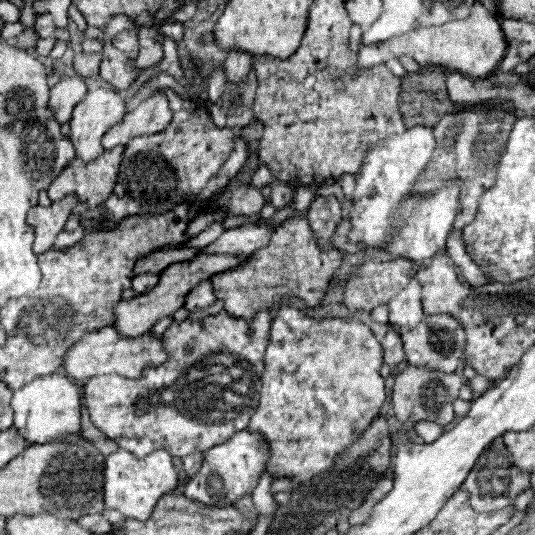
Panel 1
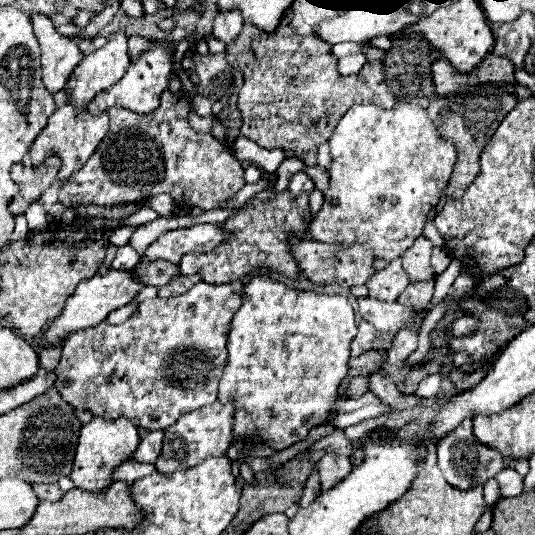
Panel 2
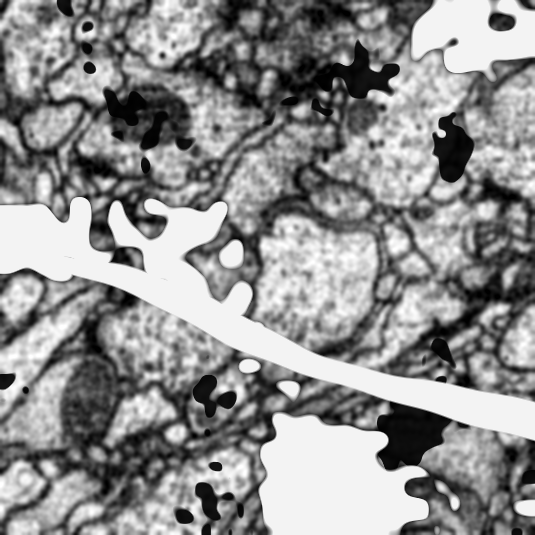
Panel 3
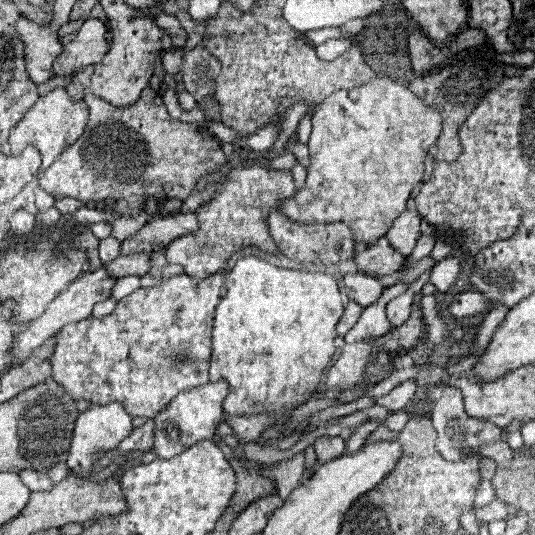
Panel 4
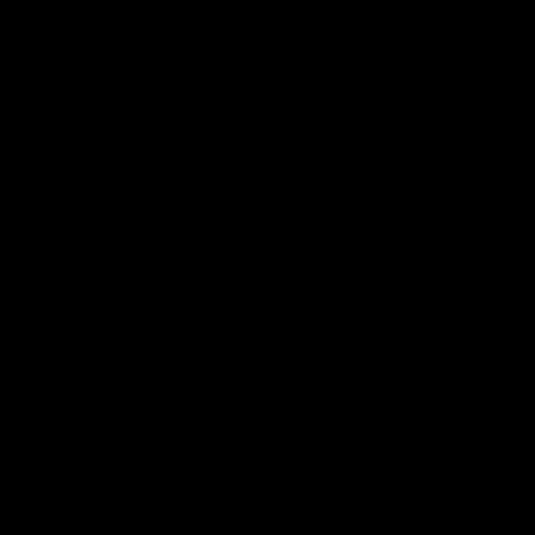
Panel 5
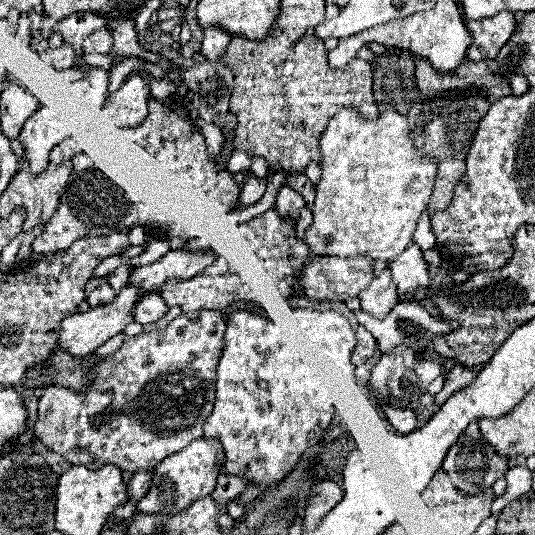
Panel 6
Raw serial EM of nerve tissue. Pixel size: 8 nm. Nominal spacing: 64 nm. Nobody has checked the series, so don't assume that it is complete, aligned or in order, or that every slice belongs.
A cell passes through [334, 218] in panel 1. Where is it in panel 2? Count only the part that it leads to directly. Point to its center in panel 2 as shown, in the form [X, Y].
[300, 183]

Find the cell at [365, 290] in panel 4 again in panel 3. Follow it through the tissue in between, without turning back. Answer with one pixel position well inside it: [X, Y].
[399, 241]

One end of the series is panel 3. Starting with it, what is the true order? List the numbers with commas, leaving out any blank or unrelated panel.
3, 4, 2, 6, 1

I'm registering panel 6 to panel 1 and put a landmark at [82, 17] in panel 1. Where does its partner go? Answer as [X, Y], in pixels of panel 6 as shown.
[50, 16]

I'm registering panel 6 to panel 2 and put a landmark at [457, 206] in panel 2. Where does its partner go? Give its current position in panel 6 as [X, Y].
[445, 204]

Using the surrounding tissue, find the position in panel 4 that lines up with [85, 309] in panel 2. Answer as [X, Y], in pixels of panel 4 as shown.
[73, 302]

